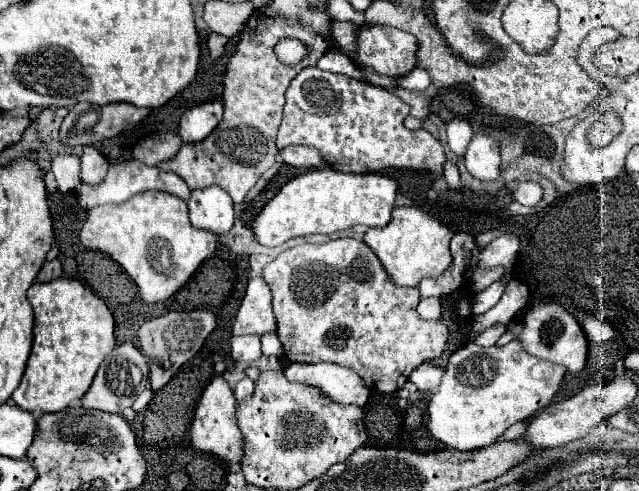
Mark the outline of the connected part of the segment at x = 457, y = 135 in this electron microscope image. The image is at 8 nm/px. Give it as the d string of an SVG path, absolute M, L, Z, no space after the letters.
M453 119L447 123L447 139L449 139L449 149L457 157L463 157L469 141L473 139L473 129L465 119Z

